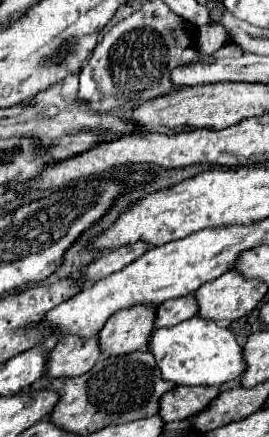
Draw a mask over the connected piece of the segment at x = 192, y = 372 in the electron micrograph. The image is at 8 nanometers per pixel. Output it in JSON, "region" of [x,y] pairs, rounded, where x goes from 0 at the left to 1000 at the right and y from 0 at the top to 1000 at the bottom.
{"region":[[[710,725],[628,753],[569,753],[554,771],[554,799],[606,854],[606,867],[651,881],[822,881],[836,872],[866,872],[896,863],[896,854],[911,849],[903,808],[896,808],[903,799],[881,789],[874,767],[844,748],[814,748],[807,739],[747,730],[747,725]]]}

